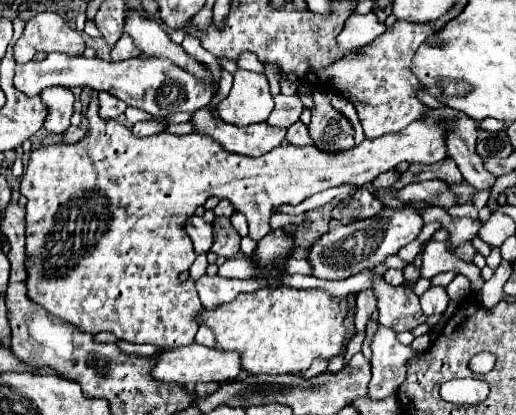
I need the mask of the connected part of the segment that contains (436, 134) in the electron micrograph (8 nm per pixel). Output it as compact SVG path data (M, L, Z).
M91 90L91 100L85 112L87 118L87 128L89 132L85 134L83 140L79 140L77 144L53 144L53 146L39 146L31 152L27 170L21 178L21 194L27 198L27 216L25 216L25 236L27 236L27 244L25 244L25 270L27 270L27 296L29 300L33 300L35 304L43 306L49 314L67 320L69 324L73 324L77 330L87 332L87 334L99 334L99 332L113 332L119 340L127 340L133 344L155 344L161 348L177 348L177 346L187 346L193 342L199 324L195 322L195 314L201 312L201 300L197 296L195 290L195 282L193 278L181 280L179 276L183 272L189 272L193 260L197 258L191 238L181 230L185 218L189 218L191 214L195 214L195 208L205 204L205 200L209 196L217 196L217 198L229 198L231 204L235 206L237 212L247 216L249 222L249 238L253 240L261 240L267 232L271 232L269 228L269 216L271 210L279 204L299 204L305 198L323 192L327 188L333 186L341 186L341 184L353 184L353 186L363 186L367 182L371 182L373 178L377 178L379 174L393 170L399 162L407 160L407 162L419 162L419 164L433 164L439 162L443 158L447 158L447 146L445 146L445 126L429 126L423 120L411 122L405 130L395 132L395 134L385 134L381 138L375 140L363 140L361 144L357 144L353 150L341 150L341 154L325 154L325 150L317 150L317 146L291 146L291 144L281 144L277 148L273 148L269 154L261 156L261 158L249 158L249 156L241 156L241 154L231 154L227 150L221 148L219 142L215 142L213 138L199 134L199 132L191 132L185 136L173 136L167 132L155 134L155 136L147 136L147 138L137 138L131 134L131 130L123 124L119 124L117 120L105 120L99 116L99 92Z

